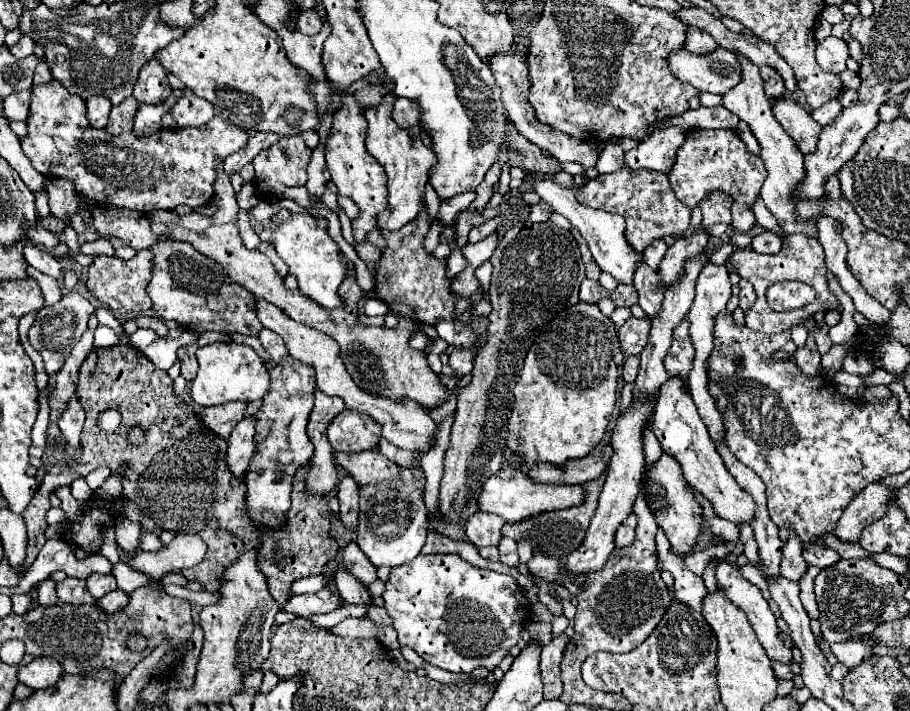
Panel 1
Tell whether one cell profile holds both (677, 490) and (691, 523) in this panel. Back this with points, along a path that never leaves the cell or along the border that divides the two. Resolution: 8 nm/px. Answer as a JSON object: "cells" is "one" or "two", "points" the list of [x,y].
{"cells":"one","points":[[684,507]]}

